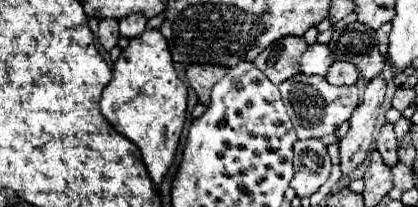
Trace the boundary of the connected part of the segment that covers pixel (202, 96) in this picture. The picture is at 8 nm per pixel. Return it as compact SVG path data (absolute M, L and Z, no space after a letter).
M193 64L187 68L187 80L191 88L197 92L197 98L201 104L209 104L209 92L211 88L225 76L227 68L213 66L213 64Z

